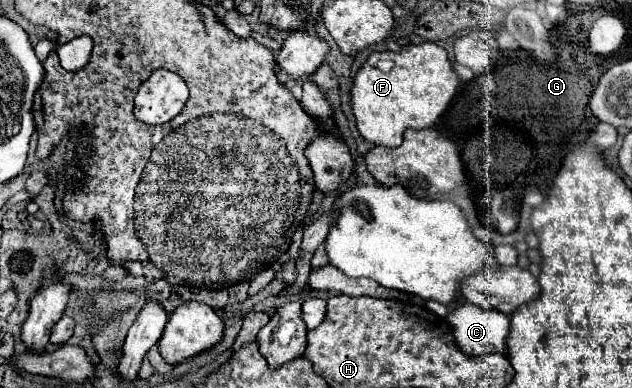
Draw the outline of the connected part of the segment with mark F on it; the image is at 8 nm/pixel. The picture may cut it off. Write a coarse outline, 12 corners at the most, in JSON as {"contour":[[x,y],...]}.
{"contour":[[436,43],[373,52],[350,87],[362,139],[398,147],[458,87]]}

